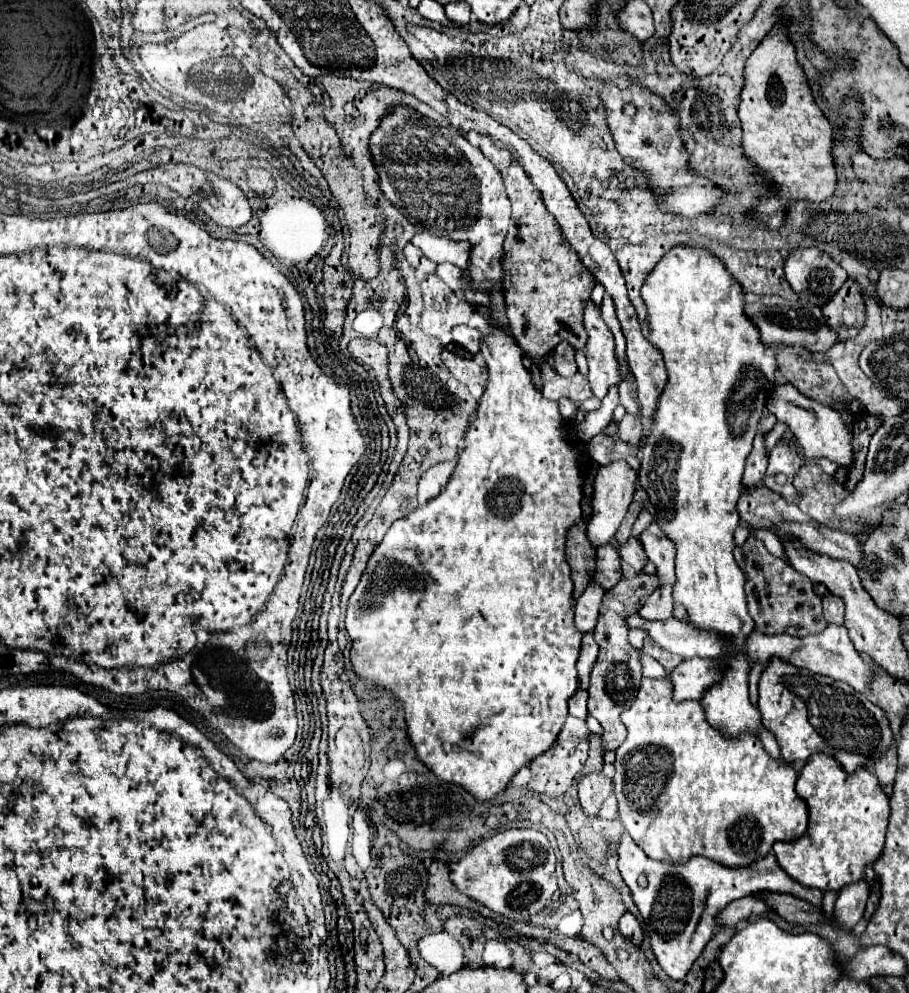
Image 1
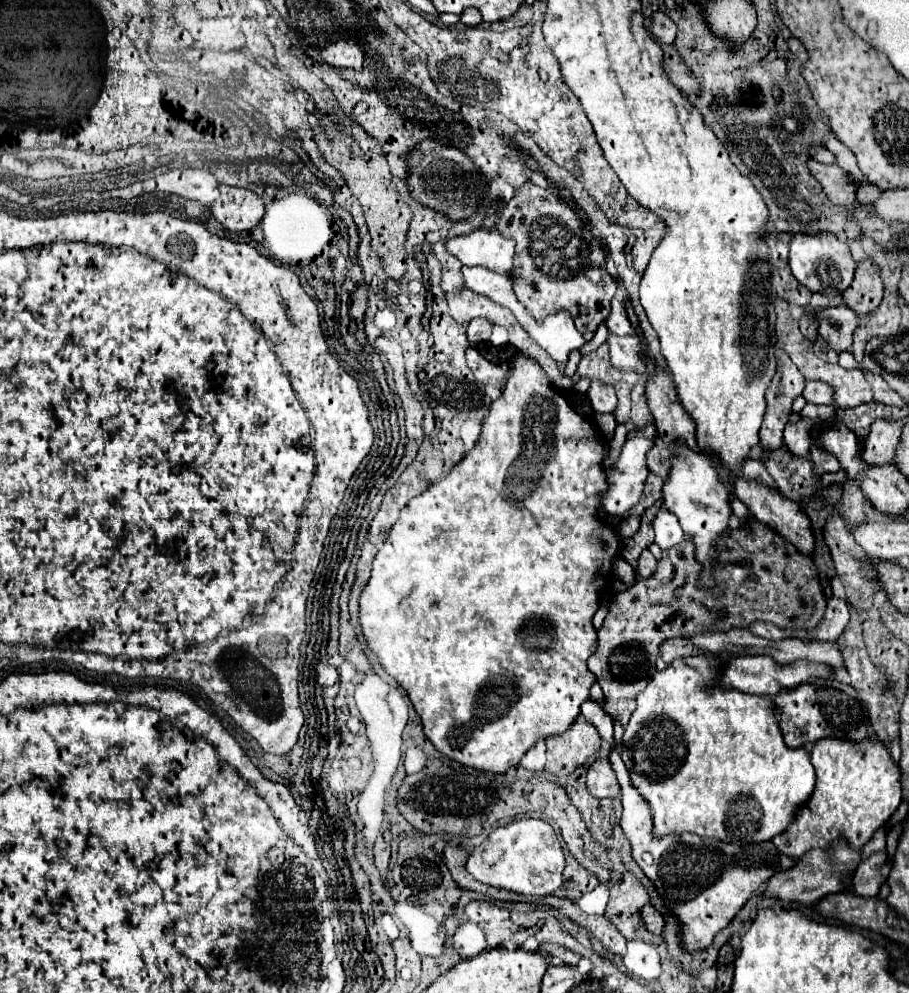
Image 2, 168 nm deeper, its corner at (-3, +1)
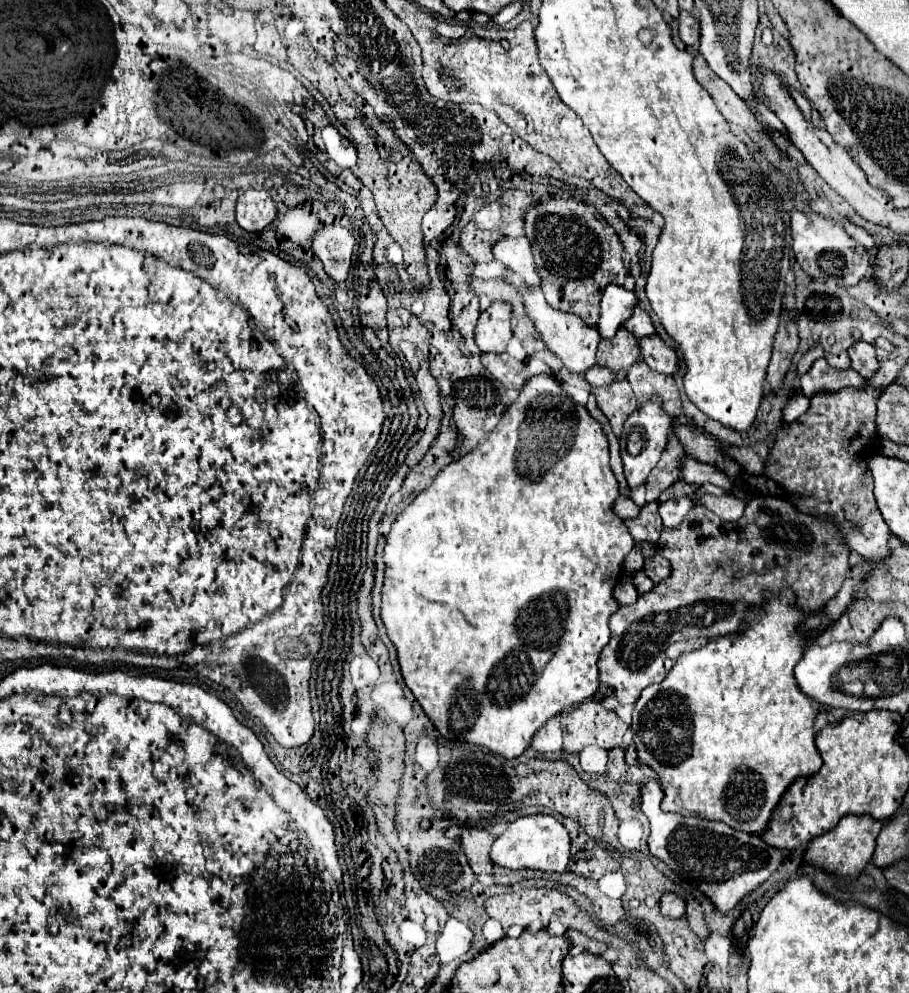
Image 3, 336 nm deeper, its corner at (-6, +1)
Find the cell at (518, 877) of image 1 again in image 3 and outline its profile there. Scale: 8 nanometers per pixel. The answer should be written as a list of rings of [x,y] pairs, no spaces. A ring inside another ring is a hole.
[[[548,814],[524,816],[508,824],[506,832],[492,846],[492,862],[518,870],[518,868],[534,868],[546,872],[564,872],[570,860],[570,834],[568,830]]]

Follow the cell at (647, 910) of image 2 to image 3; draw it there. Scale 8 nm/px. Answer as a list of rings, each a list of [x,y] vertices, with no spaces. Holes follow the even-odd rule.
[[[664,892],[662,902],[660,902],[660,910],[662,910],[662,914],[666,914],[666,916],[680,918],[680,916],[684,916],[684,912],[686,912],[686,900],[684,900],[680,894]]]

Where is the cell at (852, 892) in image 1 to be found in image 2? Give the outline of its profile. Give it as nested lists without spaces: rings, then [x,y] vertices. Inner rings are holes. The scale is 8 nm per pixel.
[[[877,852],[877,854],[869,856],[867,860],[859,862],[859,866],[853,874],[853,892],[861,894],[861,898],[877,896],[889,870],[891,870],[891,864],[887,862],[885,852]]]

